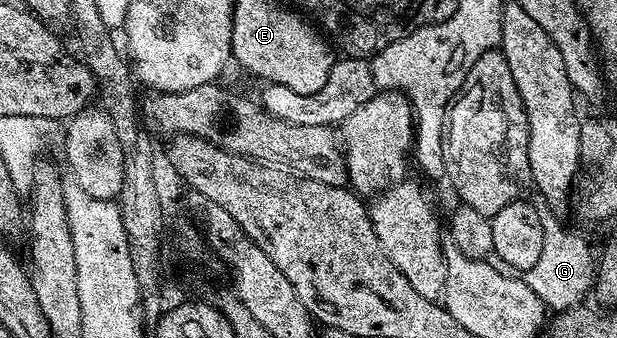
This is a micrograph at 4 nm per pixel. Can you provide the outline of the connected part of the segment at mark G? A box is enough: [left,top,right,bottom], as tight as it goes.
[525,201,595,310]

